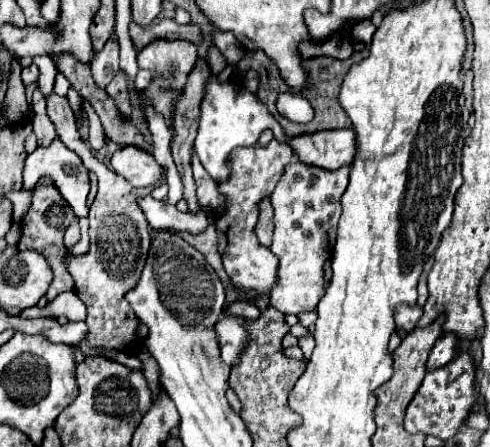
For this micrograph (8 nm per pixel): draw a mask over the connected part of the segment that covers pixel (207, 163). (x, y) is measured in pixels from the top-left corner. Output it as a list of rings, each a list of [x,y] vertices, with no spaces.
[[[216,74],[208,78],[208,84],[204,88],[204,98],[200,104],[200,124],[194,150],[202,166],[208,170],[212,178],[216,178],[216,182],[222,182],[228,176],[228,164],[226,164],[228,154],[236,146],[254,146],[266,128],[273,131],[274,137],[279,142],[286,143],[287,138],[280,124],[272,118],[266,104],[260,102],[256,94],[252,94],[246,88],[240,76],[232,76],[226,82],[220,82]]]

